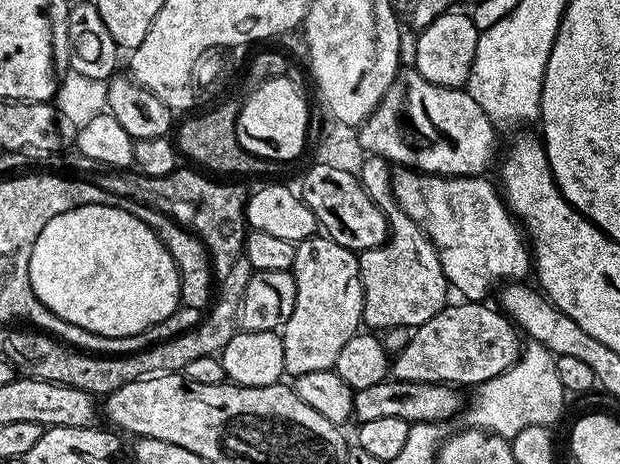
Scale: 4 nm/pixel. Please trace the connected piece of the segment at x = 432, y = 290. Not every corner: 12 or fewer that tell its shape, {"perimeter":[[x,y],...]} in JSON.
{"perimeter":[[382,156],[359,179],[389,236],[357,257],[364,327],[412,330],[451,300]]}

